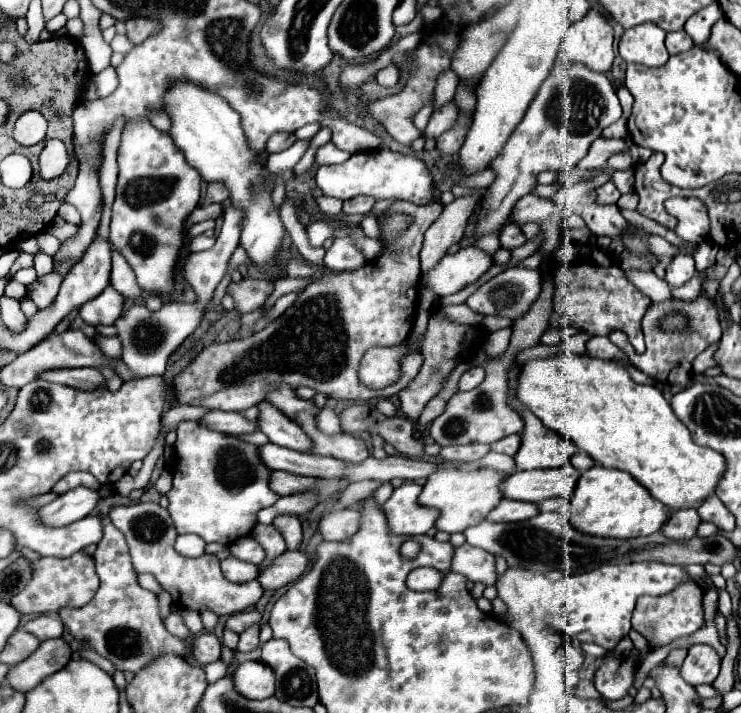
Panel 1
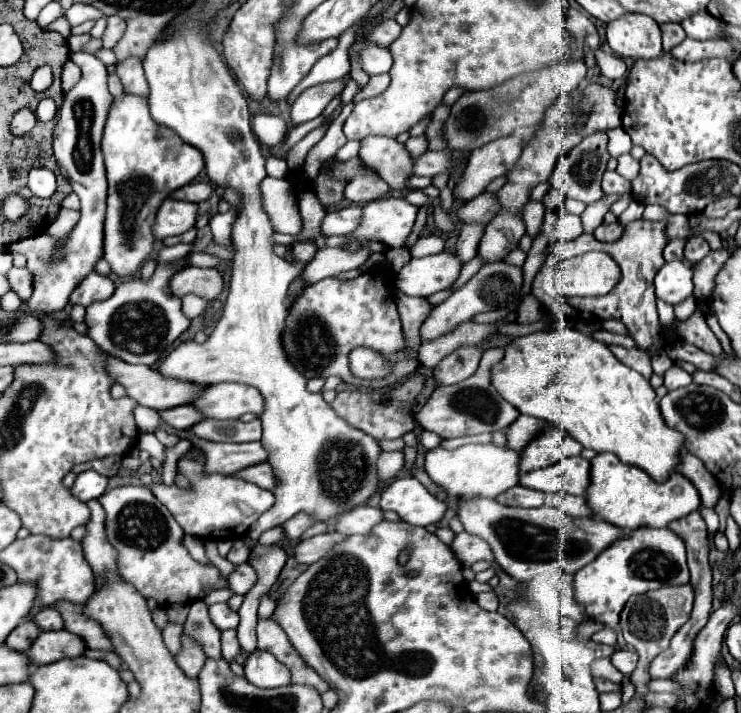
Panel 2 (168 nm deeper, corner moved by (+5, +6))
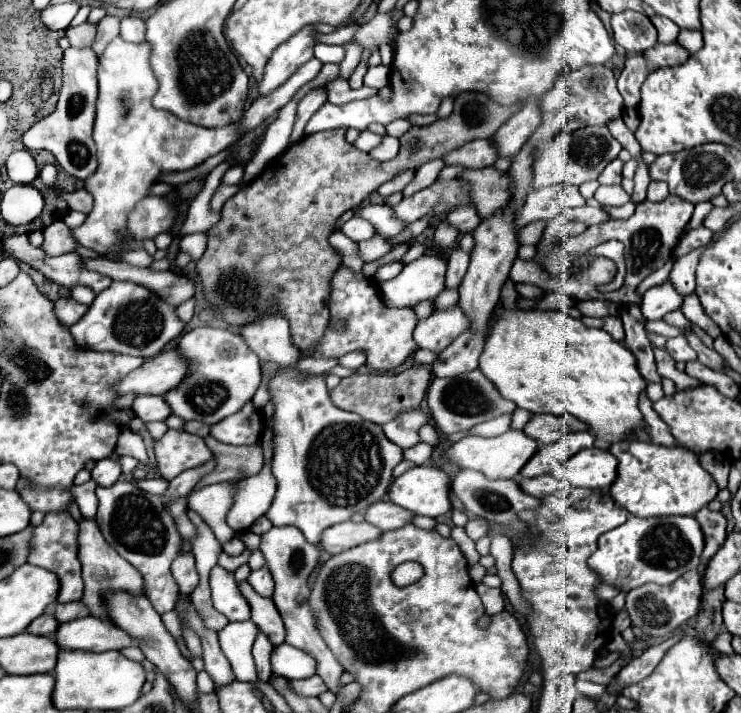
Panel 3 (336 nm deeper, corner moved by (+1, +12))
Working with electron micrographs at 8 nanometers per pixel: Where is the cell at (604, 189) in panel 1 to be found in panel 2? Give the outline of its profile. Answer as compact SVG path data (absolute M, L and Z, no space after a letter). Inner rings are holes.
M605 172L603 174L603 192L605 194L625 194L625 192L631 192L631 182L625 180L617 172Z

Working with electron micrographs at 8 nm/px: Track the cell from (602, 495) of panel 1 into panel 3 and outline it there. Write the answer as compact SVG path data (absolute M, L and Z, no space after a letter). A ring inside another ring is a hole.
M621 440L609 450L617 460L617 480L611 486L615 502L639 518L695 514L719 492L717 482L699 462L699 454L683 446L661 446L649 440Z

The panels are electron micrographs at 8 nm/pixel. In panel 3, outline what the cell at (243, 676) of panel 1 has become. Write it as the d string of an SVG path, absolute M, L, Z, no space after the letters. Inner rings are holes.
M291 644L275 646L271 654L273 674L285 676L289 680L307 678L315 674L315 658L299 648L291 648Z

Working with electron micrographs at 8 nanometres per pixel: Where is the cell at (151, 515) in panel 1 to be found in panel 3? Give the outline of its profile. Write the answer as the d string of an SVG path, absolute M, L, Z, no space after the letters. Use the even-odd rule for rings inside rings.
M119 480L107 488L99 486L97 498L99 508L95 520L105 540L119 552L119 556L123 556L141 572L147 588L147 598L151 600L153 608L159 614L173 610L179 588L171 576L171 562L183 550L183 542L175 528L173 516L163 506L163 500L139 490L135 484L125 480Z

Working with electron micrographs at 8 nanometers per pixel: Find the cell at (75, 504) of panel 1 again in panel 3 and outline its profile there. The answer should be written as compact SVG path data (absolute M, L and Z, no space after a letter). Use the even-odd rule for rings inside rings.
M113 458L99 460L91 472L91 478L99 486L111 486L119 480L119 476L121 476L121 464L119 464L119 460L113 460Z

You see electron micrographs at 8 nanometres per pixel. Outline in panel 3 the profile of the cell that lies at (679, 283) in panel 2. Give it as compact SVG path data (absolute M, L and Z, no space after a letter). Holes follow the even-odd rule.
M665 282L643 294L641 314L645 320L661 320L667 312L677 310L681 302L683 302L683 296L677 294L669 282Z

